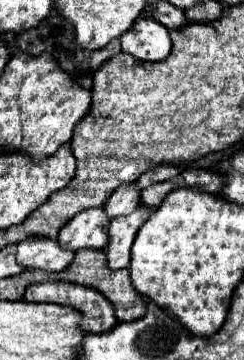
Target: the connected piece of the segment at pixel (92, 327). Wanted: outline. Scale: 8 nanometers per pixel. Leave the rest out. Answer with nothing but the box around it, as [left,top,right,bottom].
[25,282,117,334]

